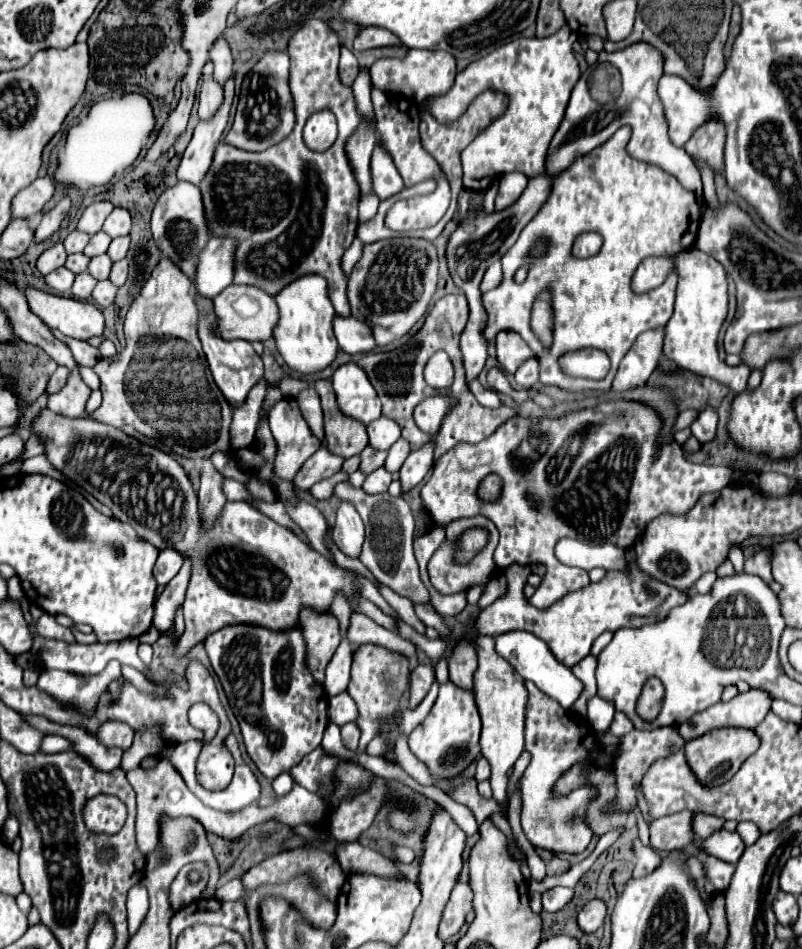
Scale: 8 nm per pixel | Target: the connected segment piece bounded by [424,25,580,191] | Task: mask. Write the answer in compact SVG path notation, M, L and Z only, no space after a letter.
M564 25L558 33L544 39L513 39L494 49L490 55L472 61L464 71L456 75L456 81L448 89L448 93L424 99L426 111L438 123L452 123L459 119L466 107L488 87L510 95L508 111L492 125L488 125L462 151L462 181L466 189L484 191L486 185L498 177L498 173L506 175L520 171L526 177L544 175L550 141L562 123L572 87L580 77L580 67L572 51L572 45L578 37L579 35Z

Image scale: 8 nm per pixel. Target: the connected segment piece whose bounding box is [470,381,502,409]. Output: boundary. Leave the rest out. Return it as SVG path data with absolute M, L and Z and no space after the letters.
M478 381L472 383L470 391L476 395L476 399L480 401L480 405L486 405L486 407L490 407L490 409L498 409L498 407L502 407L502 401L496 397L496 393L494 393L492 389L486 389L486 387L480 385Z

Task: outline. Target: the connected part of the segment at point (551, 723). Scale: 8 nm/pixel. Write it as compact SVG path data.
M526 683L528 707L526 707L526 749L532 753L532 761L522 775L522 829L526 839L538 847L554 853L580 855L592 839L592 831L582 823L588 801L594 797L594 789L588 785L572 791L568 797L552 799L550 791L556 779L570 769L576 761L592 761L596 757L596 735L588 729L588 721L562 709L554 699L544 695L534 683Z

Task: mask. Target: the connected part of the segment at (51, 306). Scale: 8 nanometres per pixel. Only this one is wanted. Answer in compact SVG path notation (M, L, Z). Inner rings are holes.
M28 289L26 297L30 309L50 329L58 329L66 337L86 341L94 335L100 337L104 331L102 311L88 301L78 301L72 297L56 297L36 289Z

